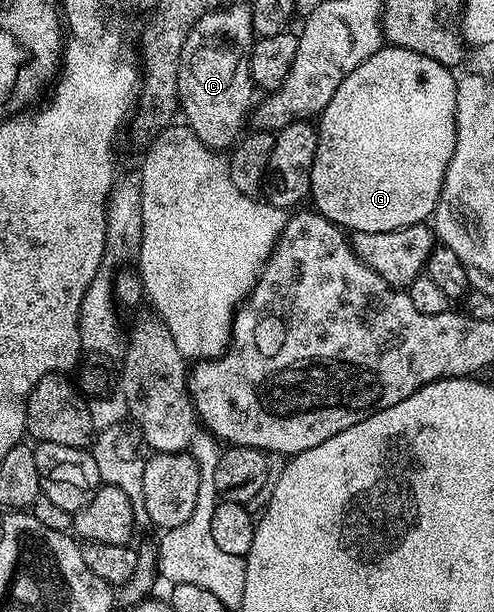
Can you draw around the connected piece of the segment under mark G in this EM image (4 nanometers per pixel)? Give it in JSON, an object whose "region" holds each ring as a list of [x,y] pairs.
{"region":[[[385,45],[374,52],[354,73],[338,85],[334,97],[330,97],[330,105],[321,111],[318,116],[316,127],[316,152],[314,153],[314,165],[312,166],[312,190],[310,192],[311,202],[319,214],[325,215],[328,220],[341,229],[347,229],[355,233],[386,233],[394,229],[409,227],[415,223],[424,223],[431,220],[436,212],[436,202],[442,189],[442,181],[446,177],[446,169],[450,165],[450,157],[454,153],[456,144],[456,81],[457,76],[449,68],[434,61],[430,57],[422,57],[422,53],[414,53],[410,49],[402,49]]]}

